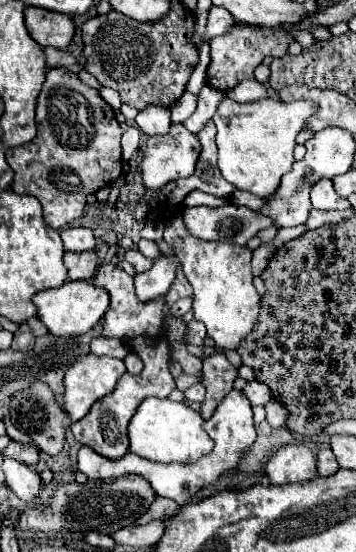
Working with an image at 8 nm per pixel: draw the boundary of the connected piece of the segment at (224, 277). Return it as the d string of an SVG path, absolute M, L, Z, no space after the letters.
M180 214L168 220L164 240L168 242L168 246L172 246L174 256L182 264L182 270L188 282L192 284L194 318L206 326L208 336L216 342L218 350L224 348L234 350L238 342L246 334L250 334L260 308L260 296L252 284L252 272L250 272L252 250L230 242L210 242L194 238L190 232L186 232Z

